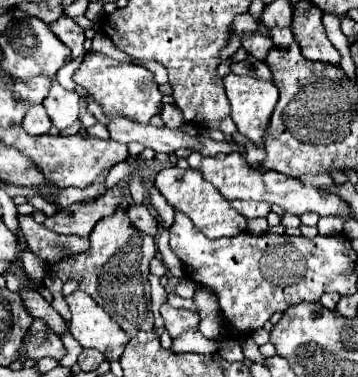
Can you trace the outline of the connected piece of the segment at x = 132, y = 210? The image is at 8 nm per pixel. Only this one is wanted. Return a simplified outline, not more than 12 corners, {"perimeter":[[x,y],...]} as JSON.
{"perimeter":[[130,206],[128,220],[142,234],[158,234],[146,206]]}

